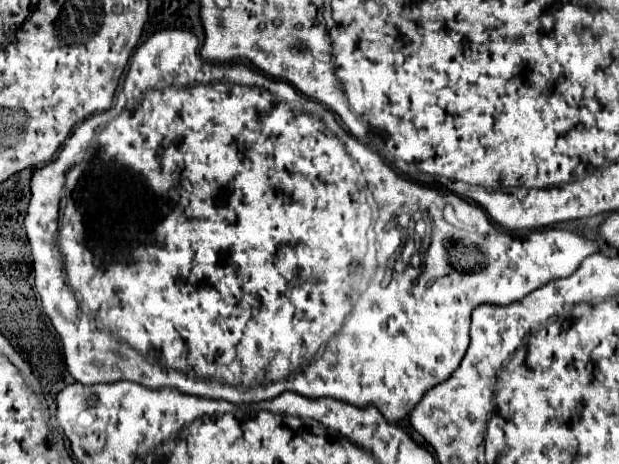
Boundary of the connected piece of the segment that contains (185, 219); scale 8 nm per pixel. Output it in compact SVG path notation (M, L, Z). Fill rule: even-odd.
M163 29L163 31L157 31L157 33L153 33L153 35L151 35L151 37L149 37L149 39L147 39L147 41L145 41L145 43L143 43L143 45L141 45L141 47L139 47L139 49L137 49L137 51L135 51L135 55L133 55L133 57L131 57L131 65L129 65L129 71L127 71L127 77L125 77L125 83L123 83L123 89L121 89L121 93L119 93L119 97L117 97L117 103L115 103L115 105L113 105L113 107L111 107L111 109L109 109L109 111L107 111L107 113L101 113L101 115L99 115L99 113L97 113L97 115L93 115L93 117L89 117L89 119L85 119L85 120L84 120L84 121L83 121L83 122L82 122L82 123L80 123L80 125L78 125L78 126L77 126L77 127L76 127L76 128L75 128L75 130L74 130L74 131L73 131L73 133L72 133L72 135L71 135L71 136L70 136L70 137L69 137L69 141L67 141L67 143L65 143L65 145L64 145L64 146L63 146L63 148L62 148L62 150L61 150L61 153L59 153L59 155L57 155L57 159L53 159L53 161L51 161L51 163L47 163L47 165L45 165L45 167L41 167L41 169L37 169L37 171L35 171L35 173L33 173L33 179L31 179L31 199L29 199L29 205L28 205L28 209L27 209L27 212L26 212L26 215L25 215L25 231L27 231L27 237L29 237L29 245L31 245L31 255L33 255L33 271L35 271L35 287L37 287L37 293L39 293L39 297L41 297L41 305L43 305L43 311L45 311L45 315L47 315L47 317L49 317L49 321L51 321L51 323L53 323L53 327L55 327L55 331L57 331L57 333L59 333L59 337L61 337L61 341L63 341L63 351L65 351L65 363L67 363L67 369L69 369L69 373L71 373L71 377L73 377L73 379L75 379L75 381L77 381L77 383L81 383L81 385L91 385L91 383L113 383L113 381L121 381L121 379L127 379L127 381L135 381L135 383L139 383L139 385L143 385L143 387L149 387L149 389L165 389L165 387L169 387L169 389L177 389L177 391L181 391L181 393L187 393L187 395L195 395L195 397L203 397L203 399L223 399L223 401L229 401L229 403L235 403L235 405L239 405L239 403L257 403L257 401L267 401L267 399L273 399L273 397L277 397L277 395L281 395L281 393L283 393L283 391L293 391L293 393L299 393L299 395L303 395L303 397L309 397L309 399L321 399L321 397L333 397L333 399L339 399L339 401L347 401L347 403L351 403L351 405L359 405L359 407L363 407L363 405L367 405L367 403L373 403L373 405L375 405L375 407L377 407L377 409L379 409L379 411L381 411L381 415L383 415L383 417L385 417L385 419L387 419L387 423L397 423L397 421L399 421L399 419L403 419L403 417L407 417L407 415L409 415L409 413L411 413L411 411L413 411L413 407L415 407L415 405L417 405L417 403L419 403L419 399L421 399L421 397L423 397L423 395L425 395L425 393L427 393L427 391L429 391L429 389L431 389L431 387L435 387L435 385L439 385L439 383L443 383L443 381L447 381L447 379L449 379L449 377L451 377L451 375L453 375L453 371L455 371L455 369L457 369L457 367L459 367L459 363L461 363L461 359L463 359L463 355L465 355L465 351L467 351L467 347L469 347L469 325L471 325L471 313L473 313L473 309L475 309L475 307L479 307L479 305L509 305L509 303L515 303L515 301L519 301L519 299L523 299L523 297L525 297L525 295L529 295L529 293L531 293L531 291L535 291L535 289L539 289L539 287L543 287L543 285L545 285L545 283L549 283L549 281L553 281L553 279L561 279L561 277L569 277L569 275L571 275L571 271L575 271L575 269L577 269L577 267L579 267L579 263L581 263L581 261L583 261L583 259L585 259L585 257L589 257L589 255L593 255L593 253L595 253L595 251L597 251L597 243L595 243L595 241L589 241L589 239L583 239L583 237L577 237L577 235L575 235L575 233L571 233L571 231L561 231L561 229L549 229L549 231L525 231L525 235L523 235L523 233L521 233L521 237L519 237L519 235L515 235L515 233L507 233L507 231L505 231L505 233L503 233L503 231L501 231L501 229L499 229L499 227L495 227L495 225L493 225L493 223L491 223L491 219L487 219L487 215L485 215L485 211L483 211L483 209L481 209L481 207L479 207L479 205L475 205L475 203L469 203L469 201L467 201L467 199L461 199L461 197L457 197L457 195L455 195L455 193L451 193L451 191L443 191L443 189L437 189L437 187L429 187L429 185L421 185L421 183L417 183L417 181L411 181L411 179L407 179L407 177L403 177L403 175L399 175L399 173L397 173L397 171L395 171L395 169L393 169L393 167L391 167L391 165L387 165L387 163L385 163L385 161L383 161L383 157L381 157L381 155L379 155L379 153L377 153L377 151L372 151L372 150L371 150L371 149L370 149L370 148L369 148L369 147L367 147L367 145L365 145L365 144L363 144L363 143L361 143L361 142L360 142L360 141L359 141L359 140L358 140L358 139L357 139L357 138L356 138L356 137L354 137L354 136L352 136L352 135L350 135L350 133L348 133L348 132L347 132L347 129L346 129L346 126L347 126L347 125L345 125L345 123L343 123L343 121L341 121L341 119L339 119L339 123L337 123L337 119L336 119L336 116L335 116L335 114L334 114L334 113L333 113L333 112L332 112L332 111L330 111L330 110L329 110L329 109L327 109L327 108L325 108L325 107L323 107L323 106L322 106L322 105L321 105L321 104L320 104L320 103L318 103L318 102L315 102L315 101L311 101L311 99L307 99L307 97L303 97L303 95L299 95L299 93L297 93L297 91L295 91L295 89L293 89L293 87L291 87L291 85L289 85L289 83L285 83L285 81L275 81L275 83L271 83L271 79L269 79L269 77L265 77L265 75L263 75L263 73L259 73L259 71L255 71L255 69L251 69L251 67L247 67L247 65L243 65L243 63L207 63L207 61L203 61L203 59L201 59L201 57L199 57L199 41L197 41L197 37L195 37L195 33L191 33L191 31L187 31L187 29ZM169 85L177 85L177 87L187 87L187 93L191 93L191 91L193 91L193 89L197 89L197 93L195 93L195 95L191 95L191 97L189 97L189 99L185 99L185 101L183 101L183 99L175 99L175 97L173 97L173 95L171 95L171 91L169 91L169 89L171 89L171 87L169 87ZM149 89L151 89L151 95L145 95L145 99L141 99L141 105L139 105L139 107L129 107L129 97L137 97L137 95L141 95L141 93L143 93L143 91L149 91ZM111 163L119 163L119 167L123 167L123 165L125 165L125 167L123 167L123 169L113 169L113 165L111 165ZM370 204L371 204L371 205L377 205L377 211L378 211L378 213L379 213L379 216L378 216L378 218L377 218L377 220L376 220L376 222L375 222L375 225L374 225L374 227L373 227L373 231L372 231L372 237L376 237L376 238L375 238L375 239L370 239L370 236L369 236L369 235L370 235L370 234L369 234L369 233L368 233L368 232L366 232L366 233L361 233L361 232L364 232L364 219L363 219L363 220L360 220L360 215L371 215L371 207L370 207ZM95 207L111 207L111 209L109 209L109 211L113 211L113 213L111 213L111 215L83 215L83 211L95 211ZM447 207L453 207L453 211L455 211L455 223L449 223L449 221L447 221L447 219L445 219L445 215L443 215L443 211L445 211L445 209L447 209ZM415 211L425 211L425 215L431 215L431 211L439 211L439 215L431 215L431 245L429 245L429 249L427 249L427 255L426 255L426 257L425 257L425 262L424 262L424 265L423 265L423 275L427 275L427 279L423 279L423 295L415 295L415 283L419 283L419 263L413 263L413 265L409 265L409 267L407 267L407 269L405 269L405 271L403 271L403 273L397 273L397 271L395 271L395 269L393 269L393 261L389 261L389 259L385 259L385 261L383 261L383 263L385 263L385 265L381 265L381 267L379 267L379 271L377 271L377 273L376 273L376 270L375 270L375 273L374 273L374 271L373 271L373 270L374 270L374 266L373 266L373 264L374 264L374 259L373 259L373 257L374 257L374 255L375 255L375 254L374 254L374 251L373 251L373 250L372 250L372 248L371 248L371 247L373 247L373 248L374 248L374 249L375 249L375 251L376 251L376 266L377 266L377 262L378 262L378 257L377 257L377 253L378 253L378 252L380 252L380 251L381 251L381 248L382 248L382 246L384 246L384 245L385 245L385 244L386 244L386 243L389 243L389 242L390 242L390 241L391 241L391 242L392 242L392 243L394 243L394 244L395 244L395 245L393 245L393 246L401 246L401 245L402 245L402 246L403 246L403 241L402 241L402 238L401 238L401 233L400 233L400 230L399 230L399 227L398 227L398 225L397 225L397 223L396 223L396 219L397 219L397 217L398 217L398 216L399 216L399 215L401 215L401 213L415 213ZM247 289L253 289L253 291L257 291L257 299L255 299L255 303L249 303L249 305L255 305L255 311L253 311L253 309L251 309L251 311L245 311L245 313L239 313L239 301L241 301L241 299L243 299L243 291L247 291ZM251 353L255 353L255 355L257 355L257 359L259 359L259 361L251 361ZM277 355L283 355L283 359L285 359L285 361L287 361L287 363L289 363L289 365L287 365L287 367L283 367L283 363L279 363L279 367L277 367L277 369L273 369L273 371L269 371L269 369L267 369L267 367L269 367L269 363L271 363L271 359L275 359L275 357L277 357Z

